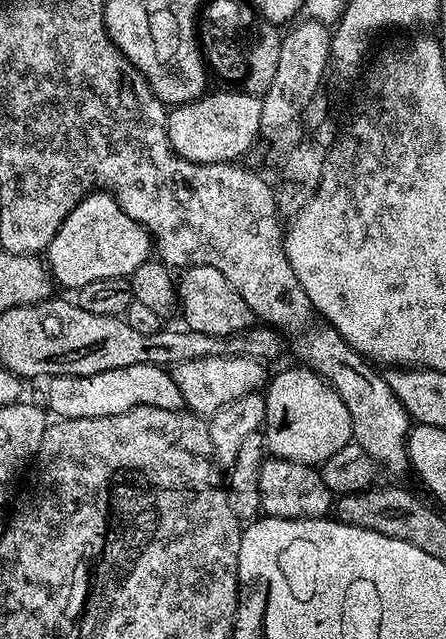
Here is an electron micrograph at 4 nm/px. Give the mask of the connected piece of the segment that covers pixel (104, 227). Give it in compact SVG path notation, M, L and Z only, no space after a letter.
M95 190L85 196L59 224L52 242L44 253L44 263L59 289L77 290L88 282L104 278L128 278L145 260L151 259L150 233L124 214L105 190Z

